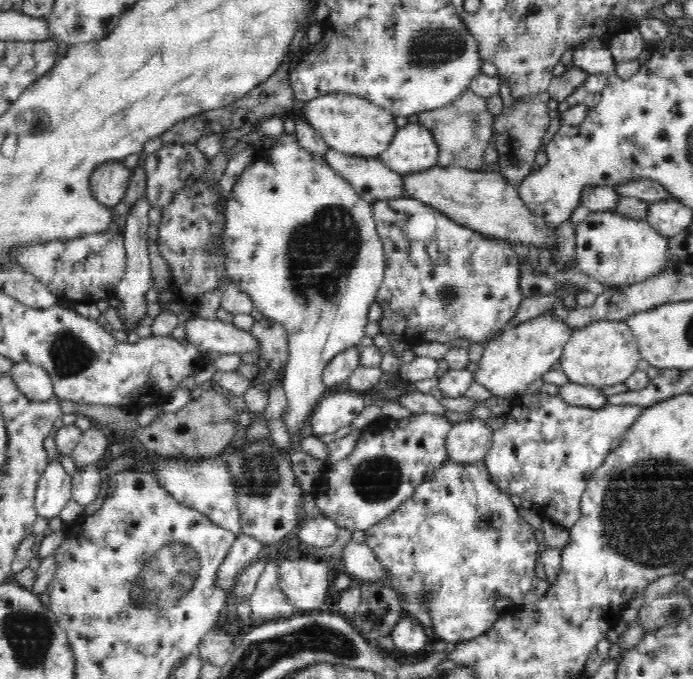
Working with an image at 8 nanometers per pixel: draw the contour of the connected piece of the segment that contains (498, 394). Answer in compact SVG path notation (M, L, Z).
M540 318L525 322L519 327L504 331L484 349L472 380L486 388L492 398L506 398L517 403L525 396L528 386L540 380L560 360L563 348L570 338L570 331L556 319Z

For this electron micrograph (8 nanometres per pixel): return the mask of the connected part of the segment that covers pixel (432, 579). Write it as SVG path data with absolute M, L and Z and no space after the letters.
M447 460L431 479L420 486L414 499L365 536L365 544L378 562L390 569L392 580L388 584L398 592L403 602L414 601L420 590L433 590L435 603L429 610L433 630L442 641L458 646L478 640L492 631L501 617L494 607L498 600L512 600L519 608L536 606L551 590L551 584L538 579L535 574L541 546L533 533L534 528L519 516L510 497L504 496L492 484L484 464L458 467Z

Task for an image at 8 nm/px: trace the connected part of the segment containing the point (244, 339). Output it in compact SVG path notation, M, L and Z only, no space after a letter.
M194 315L184 324L186 341L200 352L237 354L256 351L256 341L248 331L237 329L232 323L217 318Z

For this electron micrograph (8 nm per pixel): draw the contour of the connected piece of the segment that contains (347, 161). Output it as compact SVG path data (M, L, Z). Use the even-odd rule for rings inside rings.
M330 149L325 163L345 178L355 191L372 207L375 202L410 199L403 178L390 171L378 159L342 156Z

